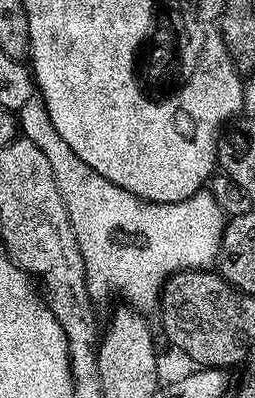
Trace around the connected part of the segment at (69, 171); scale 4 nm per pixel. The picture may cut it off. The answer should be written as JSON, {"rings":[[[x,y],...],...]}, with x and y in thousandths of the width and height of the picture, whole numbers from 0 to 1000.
{"rings":[[[161,246],[114,251],[78,276],[78,322],[98,339],[204,407],[212,442],[227,452],[227,467],[243,475],[243,490],[259,495],[263,515],[278,535],[298,538],[322,553],[388,553],[416,563],[400,583],[416,590],[416,626],[400,633],[400,653],[416,663],[447,663],[451,683],[431,683],[416,704],[431,714],[467,714],[478,721],[478,744],[498,766],[545,779],[573,774],[616,776],[635,741],[635,719],[678,683],[706,683],[733,673],[808,678],[851,656],[859,633],[871,631],[871,580],[886,573],[894,543],[875,533],[863,515],[824,477],[796,477],[753,487],[733,503],[616,513],[592,503],[549,497],[471,467],[455,467],[345,420],[290,384],[282,367],[267,362],[220,332],[188,286],[180,261]]]}

